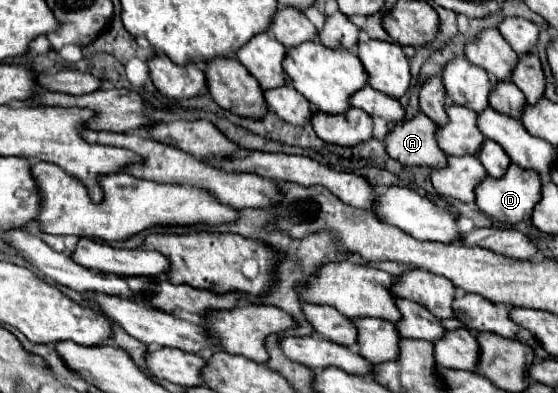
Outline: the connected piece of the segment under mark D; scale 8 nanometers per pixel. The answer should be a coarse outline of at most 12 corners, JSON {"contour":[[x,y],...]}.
{"contour":[[512,164],[476,188],[494,222],[530,220],[542,200],[536,172]]}

